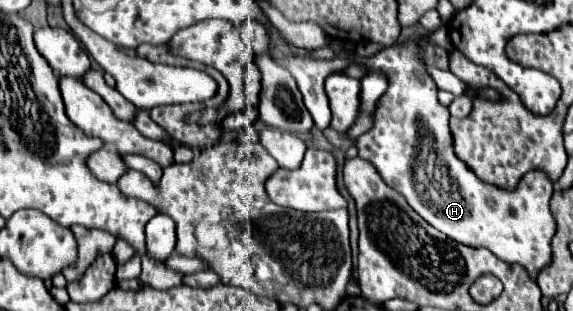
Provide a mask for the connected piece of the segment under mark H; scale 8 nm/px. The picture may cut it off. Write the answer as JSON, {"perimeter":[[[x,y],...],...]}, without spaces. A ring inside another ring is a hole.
{"perimeter":[[[331,40],[329,48],[335,52],[337,58],[345,58],[355,66],[363,66],[367,68],[367,72],[383,72],[389,80],[387,92],[379,98],[375,126],[361,136],[359,158],[371,162],[377,168],[383,182],[401,192],[407,204],[433,228],[447,234],[459,244],[473,248],[489,248],[503,262],[517,262],[527,268],[531,278],[537,278],[537,272],[551,262],[551,238],[555,234],[555,220],[549,210],[553,184],[547,182],[547,176],[543,172],[539,174],[539,170],[533,170],[525,174],[525,178],[517,184],[517,190],[499,190],[481,182],[463,162],[459,162],[459,158],[453,152],[453,140],[449,132],[449,110],[441,106],[441,102],[437,100],[437,84],[427,72],[419,42],[407,40],[369,58],[359,58],[355,54],[355,48],[345,48],[341,40]]]}

